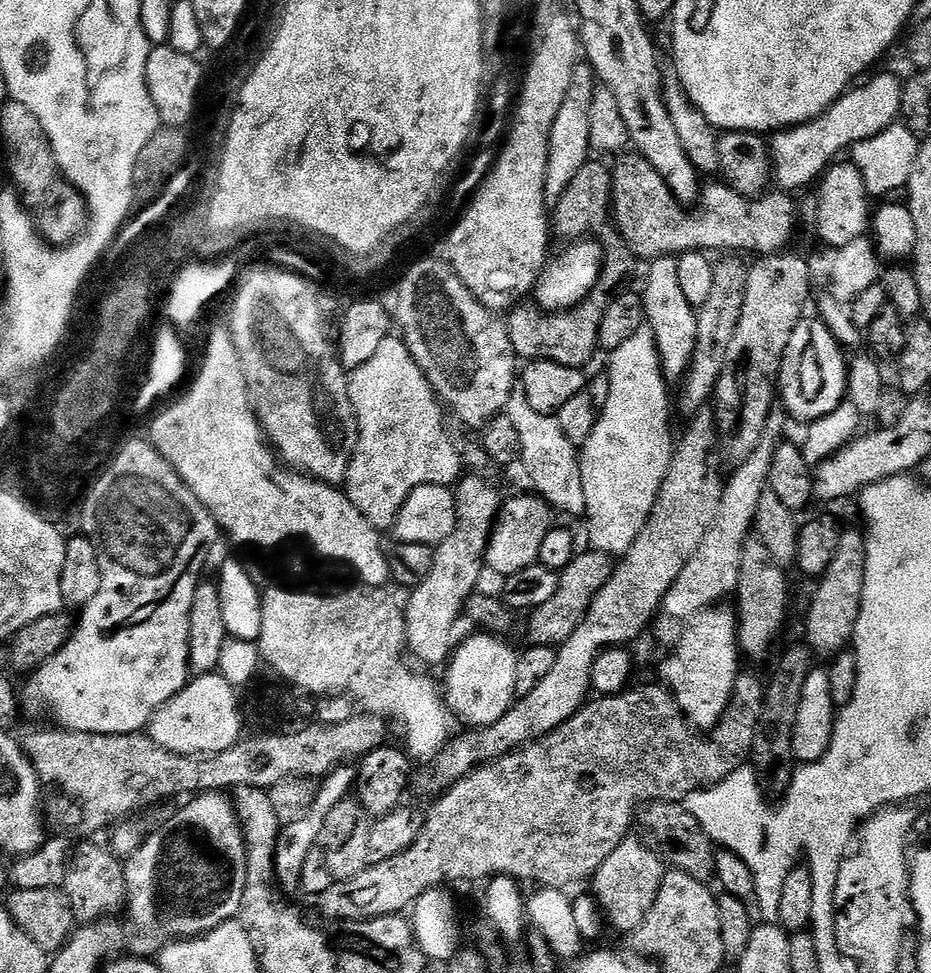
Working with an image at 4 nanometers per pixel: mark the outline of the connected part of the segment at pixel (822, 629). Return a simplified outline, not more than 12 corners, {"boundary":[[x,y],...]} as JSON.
{"boundary":[[845,527],[808,608],[806,643],[835,658],[853,643],[866,536]]}

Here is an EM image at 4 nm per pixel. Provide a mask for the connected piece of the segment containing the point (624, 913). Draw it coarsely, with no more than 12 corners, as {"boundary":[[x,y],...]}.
{"boundary":[[626,838],[591,877],[607,923],[630,934],[658,898],[666,864]]}

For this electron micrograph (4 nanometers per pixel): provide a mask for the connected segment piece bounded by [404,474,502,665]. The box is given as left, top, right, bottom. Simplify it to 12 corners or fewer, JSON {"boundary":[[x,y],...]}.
{"boundary":[[483,475],[455,485],[456,525],[404,608],[424,664],[454,651],[486,572],[502,495]]}

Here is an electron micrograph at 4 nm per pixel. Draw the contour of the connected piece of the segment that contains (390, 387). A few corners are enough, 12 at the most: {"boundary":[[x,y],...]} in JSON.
{"boundary":[[399,335],[351,373],[346,491],[391,529],[461,479],[445,409]]}

